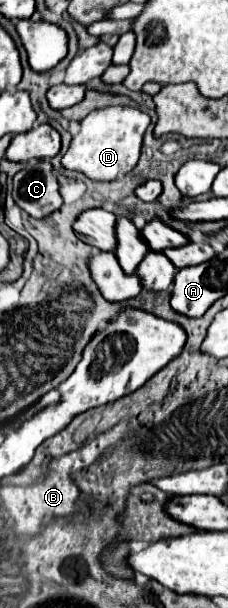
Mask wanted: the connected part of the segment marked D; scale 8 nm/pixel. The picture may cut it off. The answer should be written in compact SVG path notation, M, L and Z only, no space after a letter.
M107 106L93 110L81 120L81 130L73 136L61 164L67 170L83 172L91 180L117 180L135 168L141 152L143 134L149 124L149 114L133 106Z

